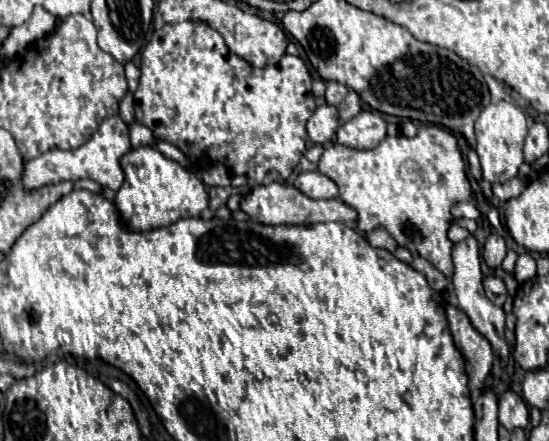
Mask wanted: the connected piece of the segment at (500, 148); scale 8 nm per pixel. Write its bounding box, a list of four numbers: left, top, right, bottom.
[476,91,528,183]

